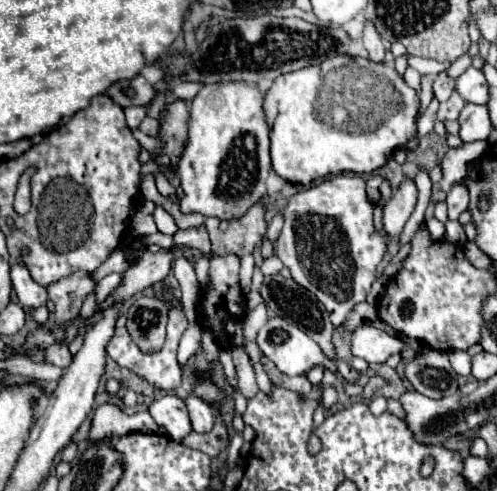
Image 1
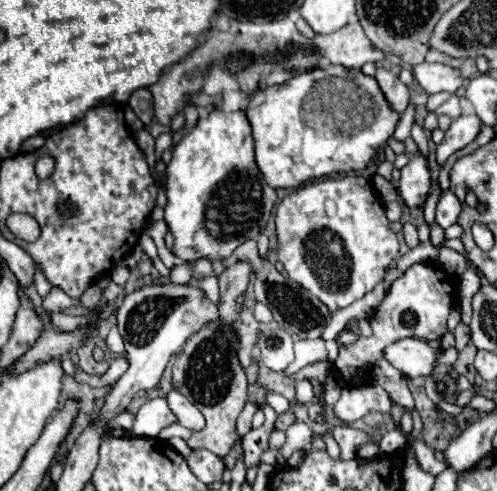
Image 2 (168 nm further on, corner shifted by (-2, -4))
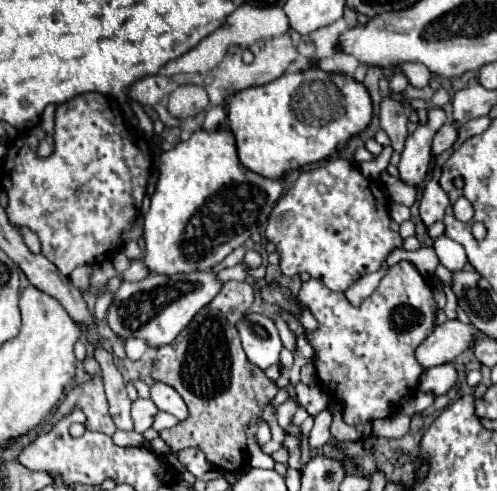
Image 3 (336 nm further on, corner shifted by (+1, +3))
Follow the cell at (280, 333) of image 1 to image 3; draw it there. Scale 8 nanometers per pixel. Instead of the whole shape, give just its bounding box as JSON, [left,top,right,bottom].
[239,314,283,368]

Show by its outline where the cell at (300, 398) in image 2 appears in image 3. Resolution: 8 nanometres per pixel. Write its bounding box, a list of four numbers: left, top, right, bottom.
[277,398,297,430]

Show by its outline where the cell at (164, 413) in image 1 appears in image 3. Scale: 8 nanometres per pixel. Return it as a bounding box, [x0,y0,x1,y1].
[131,398,159,432]

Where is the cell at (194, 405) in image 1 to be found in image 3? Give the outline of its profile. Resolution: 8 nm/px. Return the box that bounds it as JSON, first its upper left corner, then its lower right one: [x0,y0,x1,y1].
[151,382,189,422]

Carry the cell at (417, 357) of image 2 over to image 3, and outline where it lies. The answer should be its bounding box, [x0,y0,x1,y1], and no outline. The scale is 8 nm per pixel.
[415,320,481,370]

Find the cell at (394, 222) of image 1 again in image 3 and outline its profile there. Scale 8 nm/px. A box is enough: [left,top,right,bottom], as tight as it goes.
[397,108,445,186]

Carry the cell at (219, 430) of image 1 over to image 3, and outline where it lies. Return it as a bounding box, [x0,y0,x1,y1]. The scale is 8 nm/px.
[153,282,279,472]

